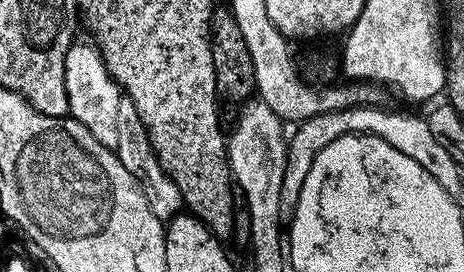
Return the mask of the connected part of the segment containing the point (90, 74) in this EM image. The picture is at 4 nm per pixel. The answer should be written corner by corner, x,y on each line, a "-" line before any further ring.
75,41
64,61
64,85
68,89
69,118
75,119
100,145
113,149
116,145
116,124
120,117
120,101
124,92
110,76
102,53
93,42

